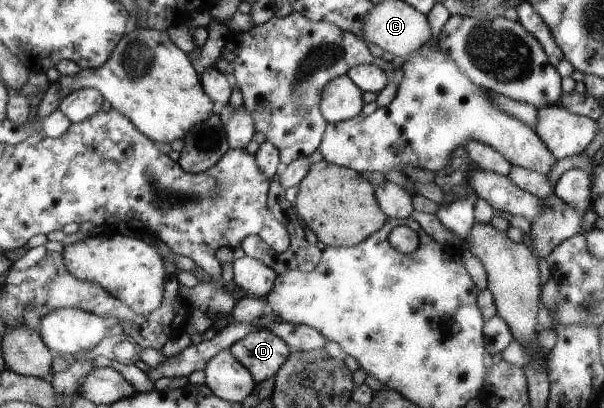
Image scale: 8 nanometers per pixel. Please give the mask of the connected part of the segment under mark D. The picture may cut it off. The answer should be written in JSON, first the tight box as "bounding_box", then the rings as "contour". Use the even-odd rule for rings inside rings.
{"bounding_box":[228,326,290,383],"contour":[[[265,326],[247,333],[243,339],[228,347],[231,355],[250,371],[255,383],[275,377],[289,355],[290,344],[279,335],[276,327]]]}

